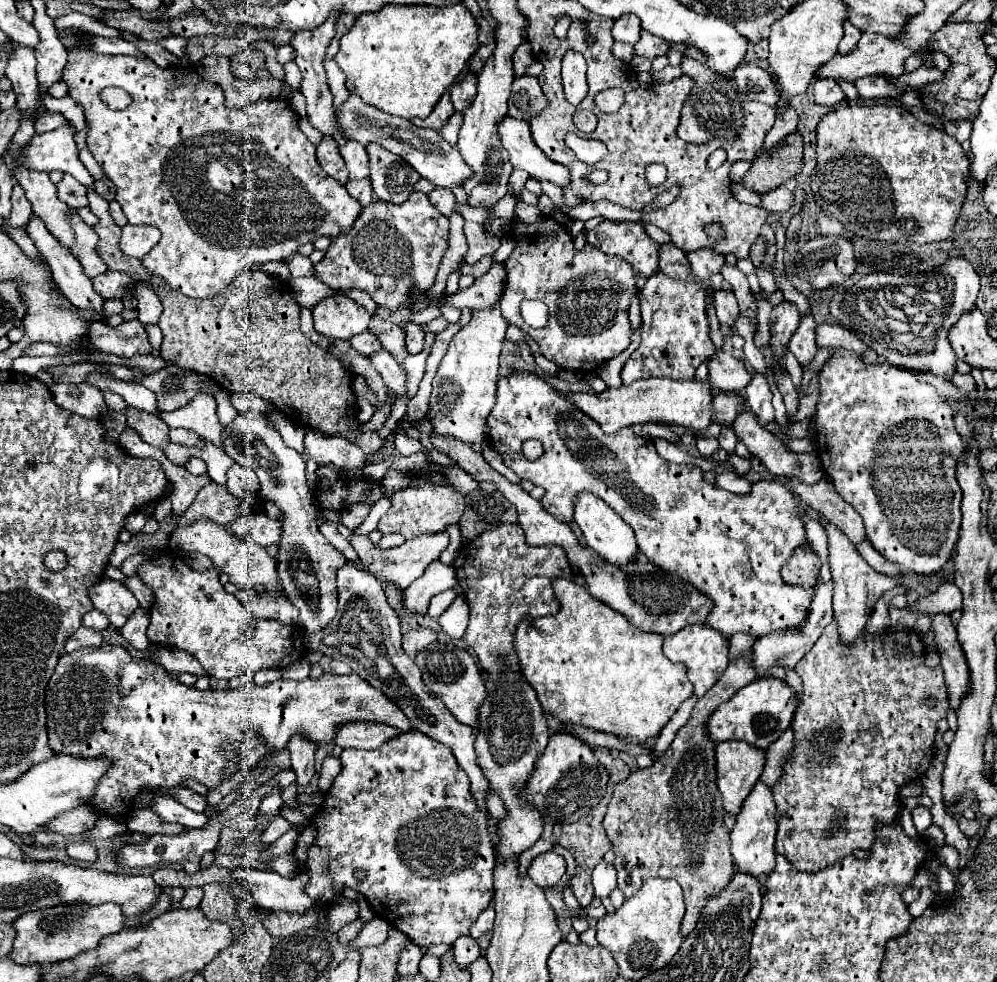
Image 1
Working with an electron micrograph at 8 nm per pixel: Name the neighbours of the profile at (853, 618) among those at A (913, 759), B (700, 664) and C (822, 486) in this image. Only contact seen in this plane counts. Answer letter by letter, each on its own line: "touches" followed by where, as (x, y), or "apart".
A: touches (839, 636)
B: apart
C: touches (838, 528)

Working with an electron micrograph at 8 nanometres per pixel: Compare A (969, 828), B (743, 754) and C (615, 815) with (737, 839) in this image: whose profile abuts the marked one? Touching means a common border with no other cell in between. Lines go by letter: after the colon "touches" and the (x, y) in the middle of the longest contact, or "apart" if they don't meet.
A: apart
B: touches (746, 797)
C: touches (730, 850)

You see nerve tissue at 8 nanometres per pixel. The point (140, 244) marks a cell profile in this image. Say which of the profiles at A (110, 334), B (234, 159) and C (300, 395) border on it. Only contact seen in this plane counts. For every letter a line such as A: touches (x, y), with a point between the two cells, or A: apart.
A: apart
B: touches (156, 228)
C: touches (124, 252)

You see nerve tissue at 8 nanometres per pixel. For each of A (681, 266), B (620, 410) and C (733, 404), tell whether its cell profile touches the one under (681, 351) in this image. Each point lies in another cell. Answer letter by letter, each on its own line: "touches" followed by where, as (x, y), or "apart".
A: touches (678, 279)
B: touches (657, 376)
C: apart

